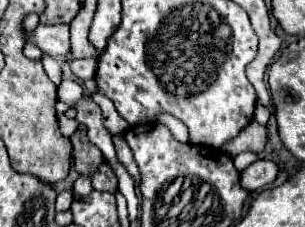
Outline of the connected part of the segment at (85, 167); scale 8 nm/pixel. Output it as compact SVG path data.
M76 131L70 139L72 139L72 145L74 145L76 171L80 175L90 175L94 171L94 167L98 167L104 161L100 149L88 141L86 133L80 133L80 131Z

